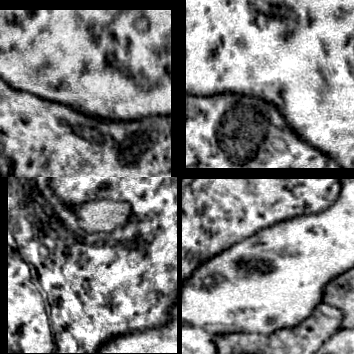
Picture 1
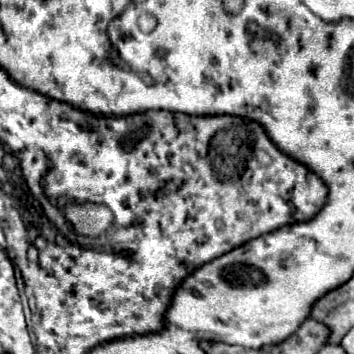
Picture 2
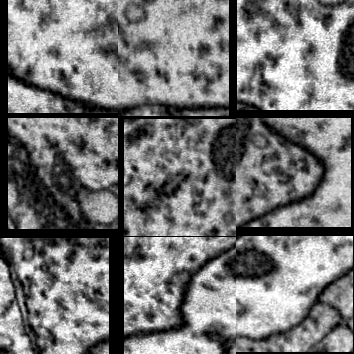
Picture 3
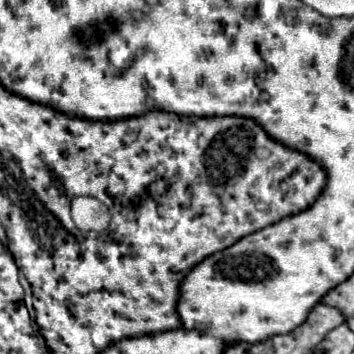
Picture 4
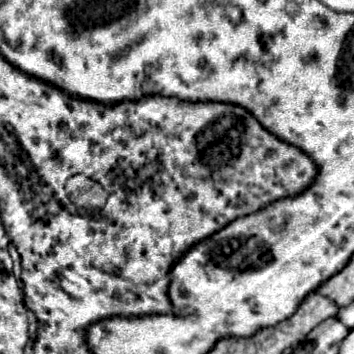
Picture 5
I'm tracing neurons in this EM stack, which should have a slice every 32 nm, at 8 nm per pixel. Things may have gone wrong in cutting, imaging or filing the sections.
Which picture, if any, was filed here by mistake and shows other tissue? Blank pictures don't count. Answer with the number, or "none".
none

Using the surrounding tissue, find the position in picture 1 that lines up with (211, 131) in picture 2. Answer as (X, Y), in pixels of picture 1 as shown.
(217, 116)

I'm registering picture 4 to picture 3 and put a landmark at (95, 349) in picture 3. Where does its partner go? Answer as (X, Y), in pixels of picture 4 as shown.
(106, 350)

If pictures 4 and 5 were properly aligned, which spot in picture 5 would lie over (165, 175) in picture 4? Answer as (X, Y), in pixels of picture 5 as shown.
(162, 156)

